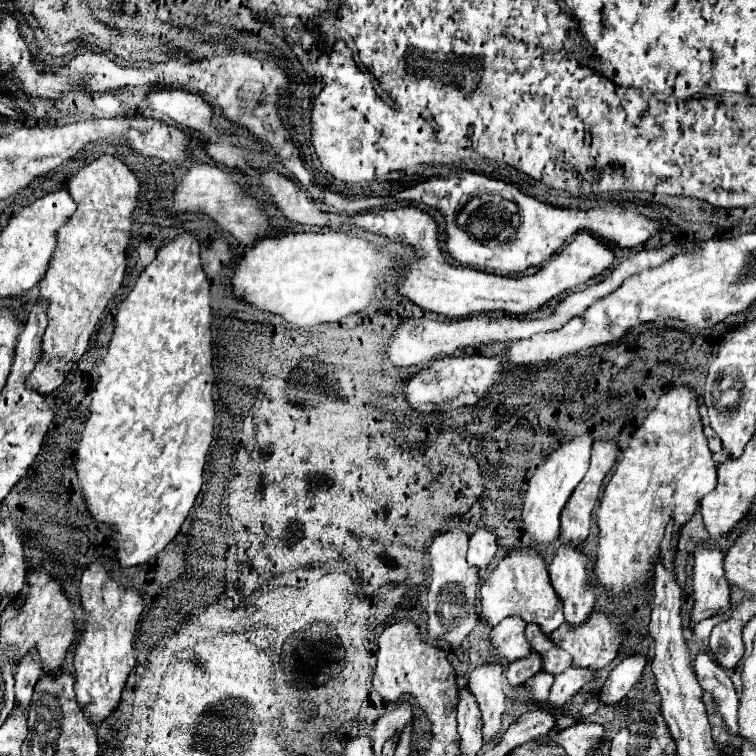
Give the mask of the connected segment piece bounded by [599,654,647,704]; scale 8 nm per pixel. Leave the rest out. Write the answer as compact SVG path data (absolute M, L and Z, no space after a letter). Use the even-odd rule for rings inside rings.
M635 654L635 656L625 658L619 666L615 666L611 670L611 674L599 694L599 700L603 704L621 702L629 694L629 690L639 682L645 664L647 664L647 656L643 656L643 654Z

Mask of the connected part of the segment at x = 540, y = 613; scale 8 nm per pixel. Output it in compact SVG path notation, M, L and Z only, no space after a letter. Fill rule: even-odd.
M511 550L499 566L491 572L489 580L479 588L479 600L481 600L481 618L495 628L503 618L507 616L519 616L527 624L537 624L545 636L551 636L553 630L557 630L565 620L561 612L561 600L557 598L551 578L547 572L545 560L533 552L533 550Z

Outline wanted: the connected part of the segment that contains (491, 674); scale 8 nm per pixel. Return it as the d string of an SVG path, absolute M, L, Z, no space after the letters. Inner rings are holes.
M493 658L489 664L481 664L471 674L471 692L483 714L483 742L489 744L501 730L502 715L505 712L503 694L503 670L501 662Z

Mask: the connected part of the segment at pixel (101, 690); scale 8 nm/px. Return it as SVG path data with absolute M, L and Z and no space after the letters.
M101 560L93 562L89 570L83 572L79 592L85 616L73 656L75 692L77 702L85 710L85 716L89 718L89 724L97 726L105 722L117 708L127 676L135 666L133 636L137 630L139 616L143 612L143 598L139 592L125 590L119 584L115 584L109 578L107 570L103 568Z

